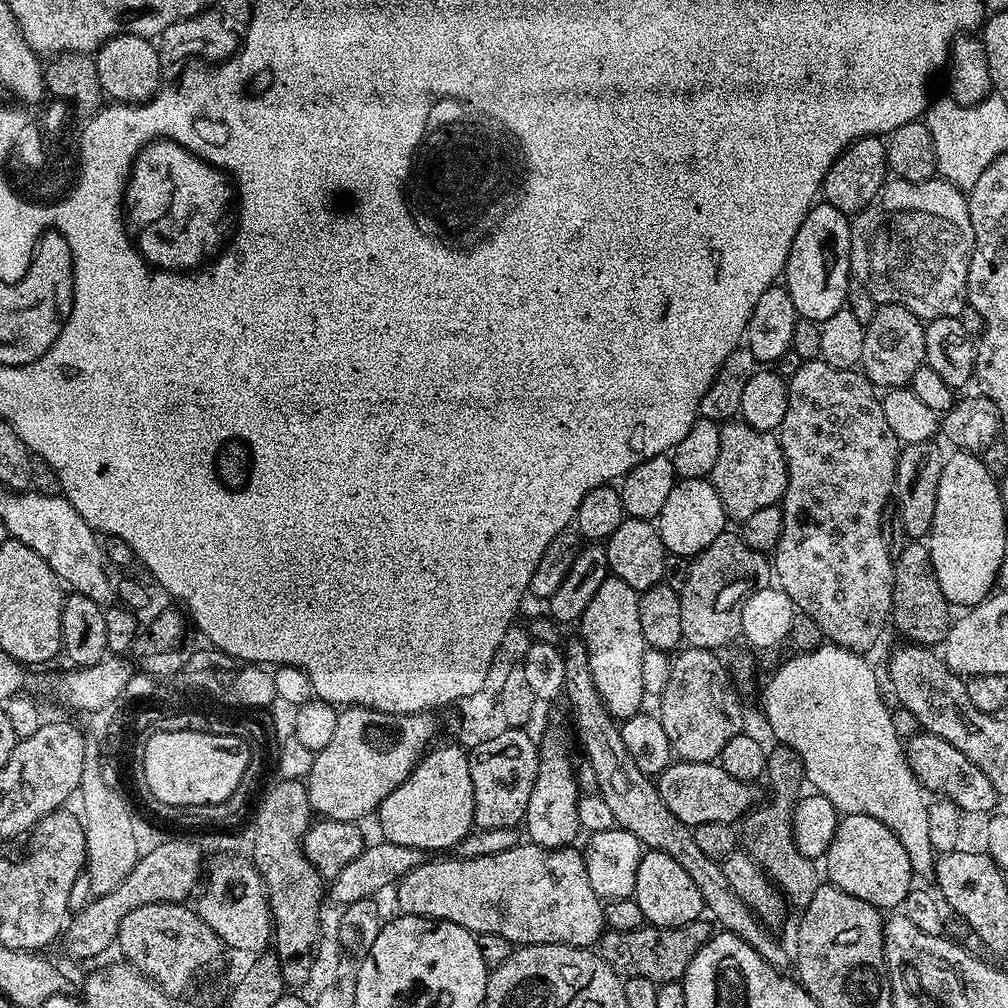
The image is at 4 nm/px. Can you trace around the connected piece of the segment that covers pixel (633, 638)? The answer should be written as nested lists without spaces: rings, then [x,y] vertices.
[[[609,575],[608,580],[598,586],[598,594],[590,598],[590,606],[586,606],[578,621],[579,635],[588,647],[594,686],[598,686],[598,694],[602,694],[602,702],[608,712],[620,722],[629,720],[645,707],[642,660],[646,645],[641,623],[638,622],[638,604],[638,593],[617,576]]]

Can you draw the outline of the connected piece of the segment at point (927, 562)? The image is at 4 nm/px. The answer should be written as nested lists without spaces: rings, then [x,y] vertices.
[[[908,542],[900,556],[895,557],[894,586],[892,587],[891,623],[896,624],[898,631],[904,635],[905,641],[913,644],[936,646],[947,636],[950,627],[950,605],[942,594],[942,586],[938,586],[938,578],[934,574],[934,562],[930,558],[927,543]]]

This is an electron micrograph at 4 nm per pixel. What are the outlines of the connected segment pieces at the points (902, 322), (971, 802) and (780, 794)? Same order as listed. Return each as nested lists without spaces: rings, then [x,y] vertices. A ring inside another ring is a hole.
[[[882,304],[877,307],[873,320],[864,329],[862,358],[859,367],[864,376],[877,389],[902,388],[911,385],[914,370],[925,363],[924,351],[926,338],[925,325],[919,316],[914,315],[906,306]]]
[[[921,730],[906,740],[906,755],[913,774],[929,793],[937,792],[937,797],[951,800],[964,814],[993,811],[991,808],[998,802],[998,795],[990,779],[950,742]]]
[[[781,744],[776,749],[771,749],[768,752],[767,780],[772,797],[769,800],[767,797],[744,817],[738,828],[738,840],[743,851],[768,875],[768,879],[779,888],[784,898],[791,905],[793,903],[797,908],[803,908],[820,888],[822,874],[821,871],[819,874],[815,861],[801,854],[793,838],[793,810],[802,794],[800,788],[805,781],[802,758],[798,752]]]

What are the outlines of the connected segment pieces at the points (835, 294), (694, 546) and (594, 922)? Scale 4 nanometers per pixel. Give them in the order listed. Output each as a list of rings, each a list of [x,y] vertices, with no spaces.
[[[826,202],[813,204],[802,226],[798,226],[798,234],[794,234],[794,242],[784,267],[782,284],[794,302],[799,319],[819,322],[830,318],[830,314],[838,314],[838,310],[845,307],[852,276],[851,237],[849,217]]]
[[[677,479],[674,490],[670,490],[666,498],[666,506],[662,506],[660,511],[658,527],[665,549],[671,554],[695,558],[702,550],[706,550],[714,538],[726,531],[722,498],[718,498],[718,490],[714,490],[711,479]]]
[[[520,842],[515,848],[502,850],[502,854],[469,860],[444,859],[448,858],[429,858],[395,885],[396,904],[400,907],[397,909],[403,915],[454,922],[473,934],[502,934],[514,946],[569,944],[575,948],[592,948],[605,931],[604,904],[594,894],[590,878],[586,878],[583,855],[575,847],[539,848],[531,842]]]

